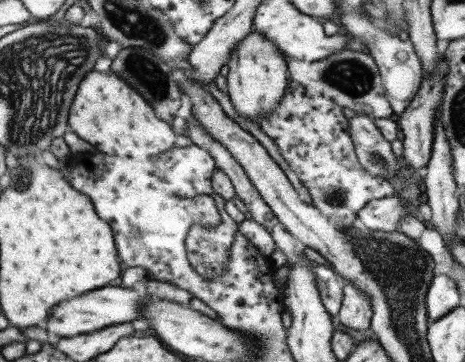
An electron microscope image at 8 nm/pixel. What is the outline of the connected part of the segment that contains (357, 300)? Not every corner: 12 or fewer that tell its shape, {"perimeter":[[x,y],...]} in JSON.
{"perimeter":[[346,280],[338,313],[354,333],[366,331],[369,295]]}

